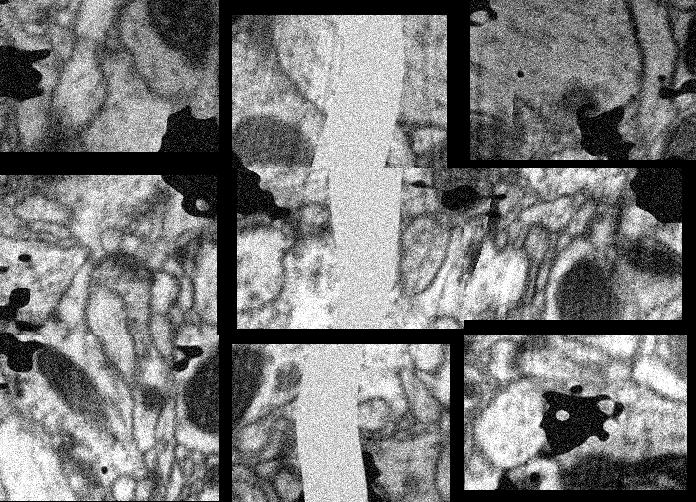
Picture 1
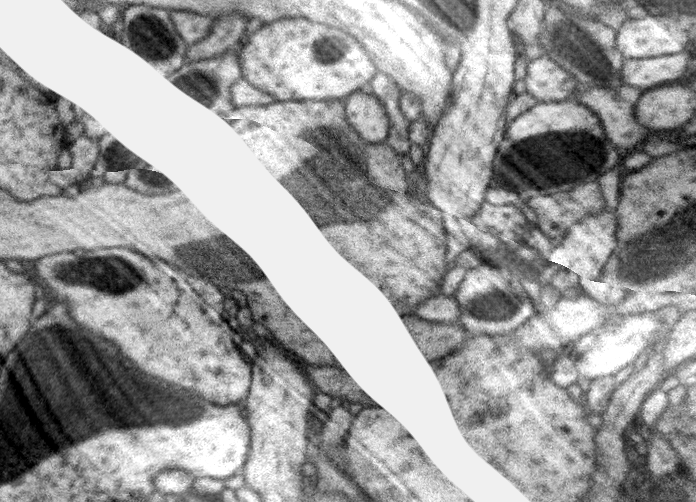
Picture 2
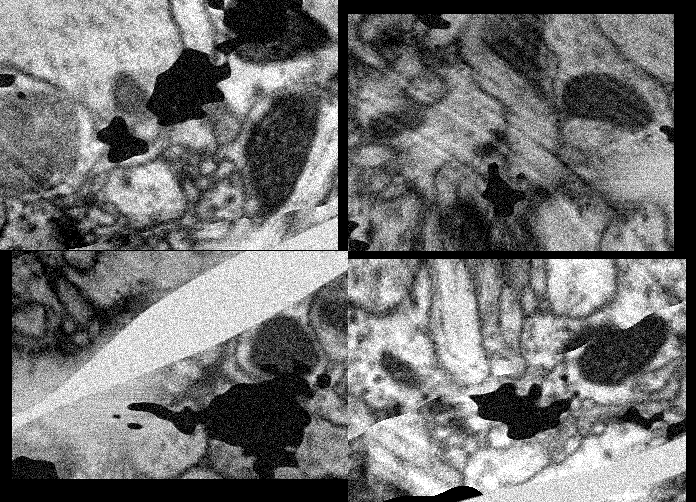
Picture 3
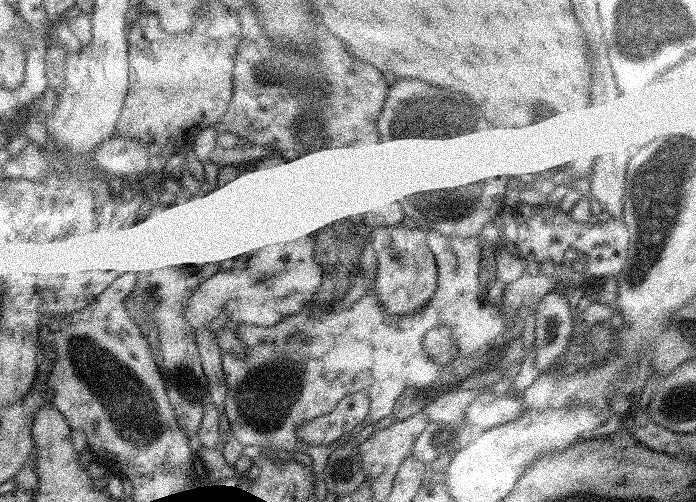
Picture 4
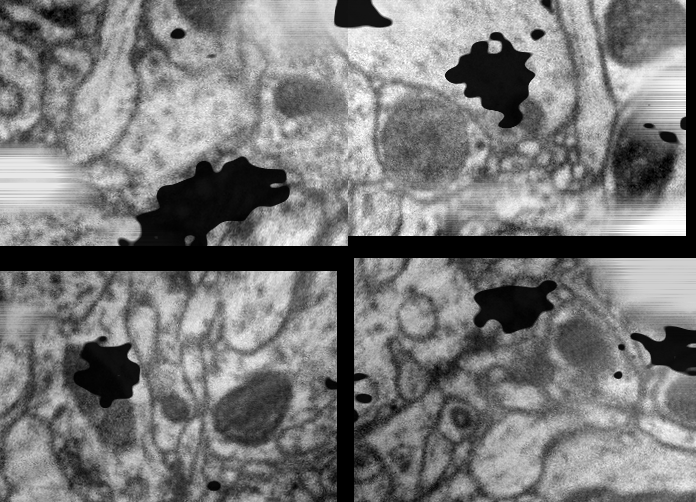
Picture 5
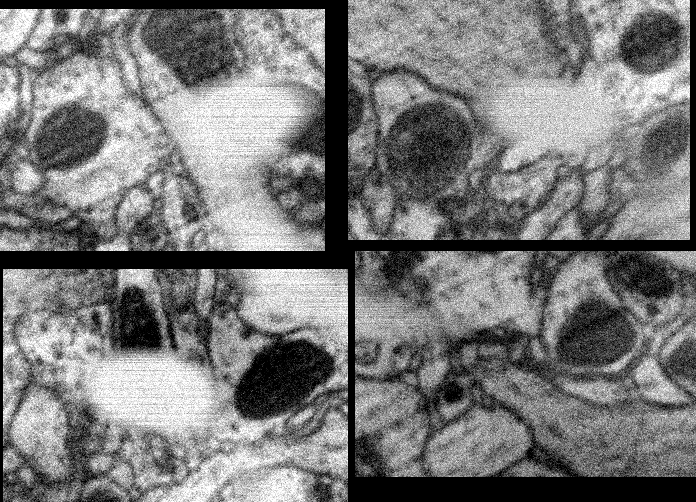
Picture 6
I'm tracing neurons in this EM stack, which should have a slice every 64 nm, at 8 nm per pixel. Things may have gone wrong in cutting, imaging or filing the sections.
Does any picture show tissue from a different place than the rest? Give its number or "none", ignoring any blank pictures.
2

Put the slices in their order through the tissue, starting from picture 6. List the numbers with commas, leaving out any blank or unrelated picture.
6, 3, 1, 5, 4

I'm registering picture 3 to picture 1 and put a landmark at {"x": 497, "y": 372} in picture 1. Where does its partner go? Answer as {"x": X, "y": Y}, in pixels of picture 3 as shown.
{"x": 174, "y": 386}

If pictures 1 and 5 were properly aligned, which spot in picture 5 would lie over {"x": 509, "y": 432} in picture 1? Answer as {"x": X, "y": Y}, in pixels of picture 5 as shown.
{"x": 498, "y": 465}

